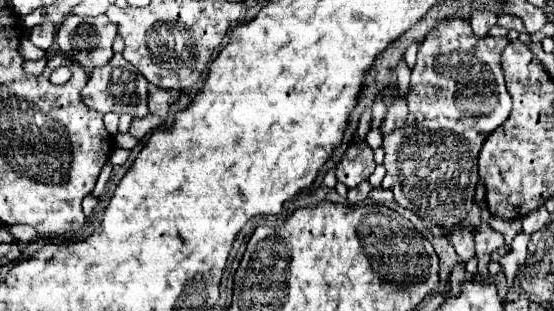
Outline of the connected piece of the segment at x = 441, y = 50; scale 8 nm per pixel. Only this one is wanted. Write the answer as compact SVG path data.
M450 20L440 24L422 44L418 50L418 60L412 70L410 80L410 112L416 116L416 122L406 128L398 128L392 134L384 136L384 166L386 176L382 180L384 190L394 192L394 200L402 206L412 210L416 216L424 218L430 224L438 226L454 226L466 220L472 202L474 190L478 182L478 154L488 138L498 126L506 122L510 116L512 100L504 86L504 74L500 74L498 52L504 50L508 44L506 38L486 36L478 38L470 24L464 20Z

